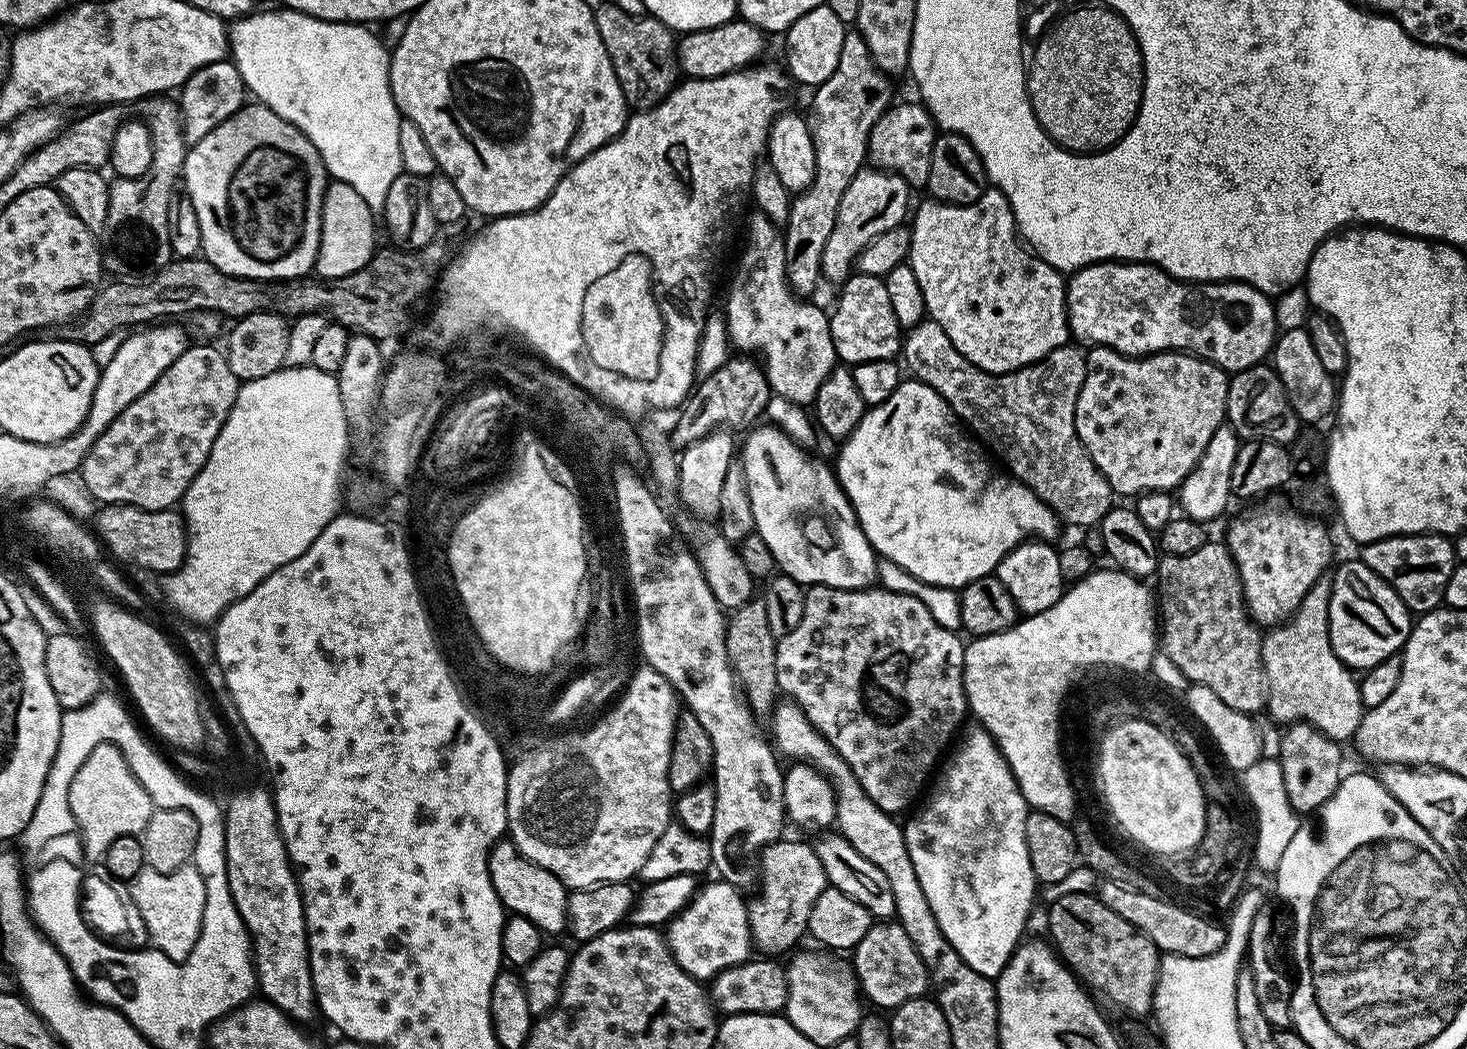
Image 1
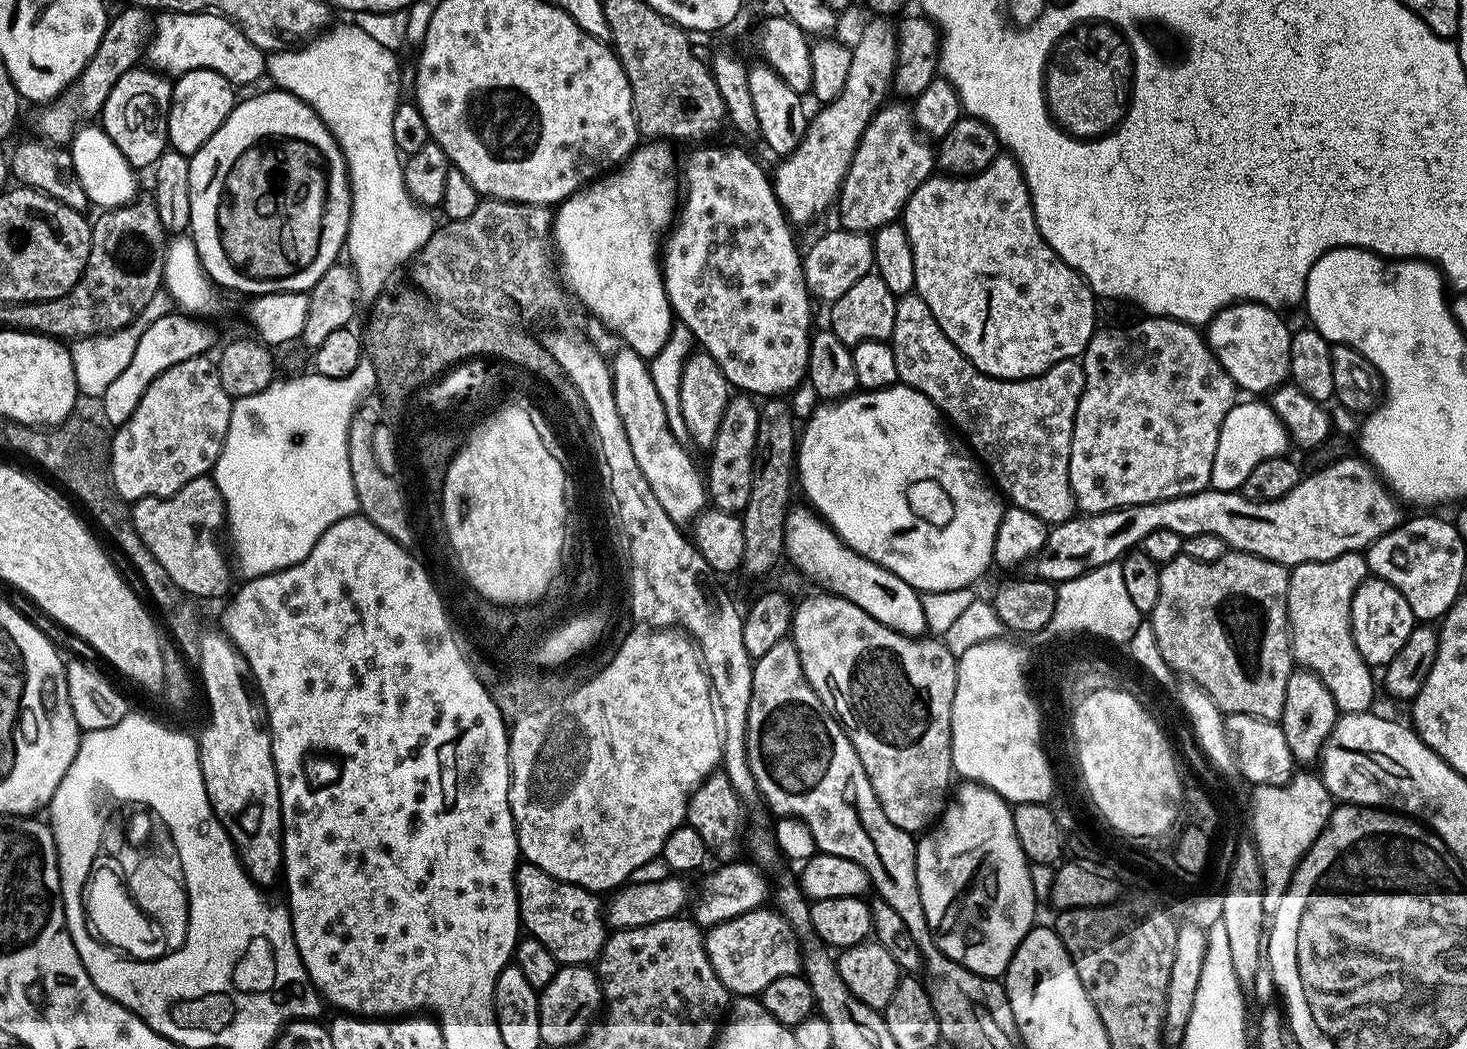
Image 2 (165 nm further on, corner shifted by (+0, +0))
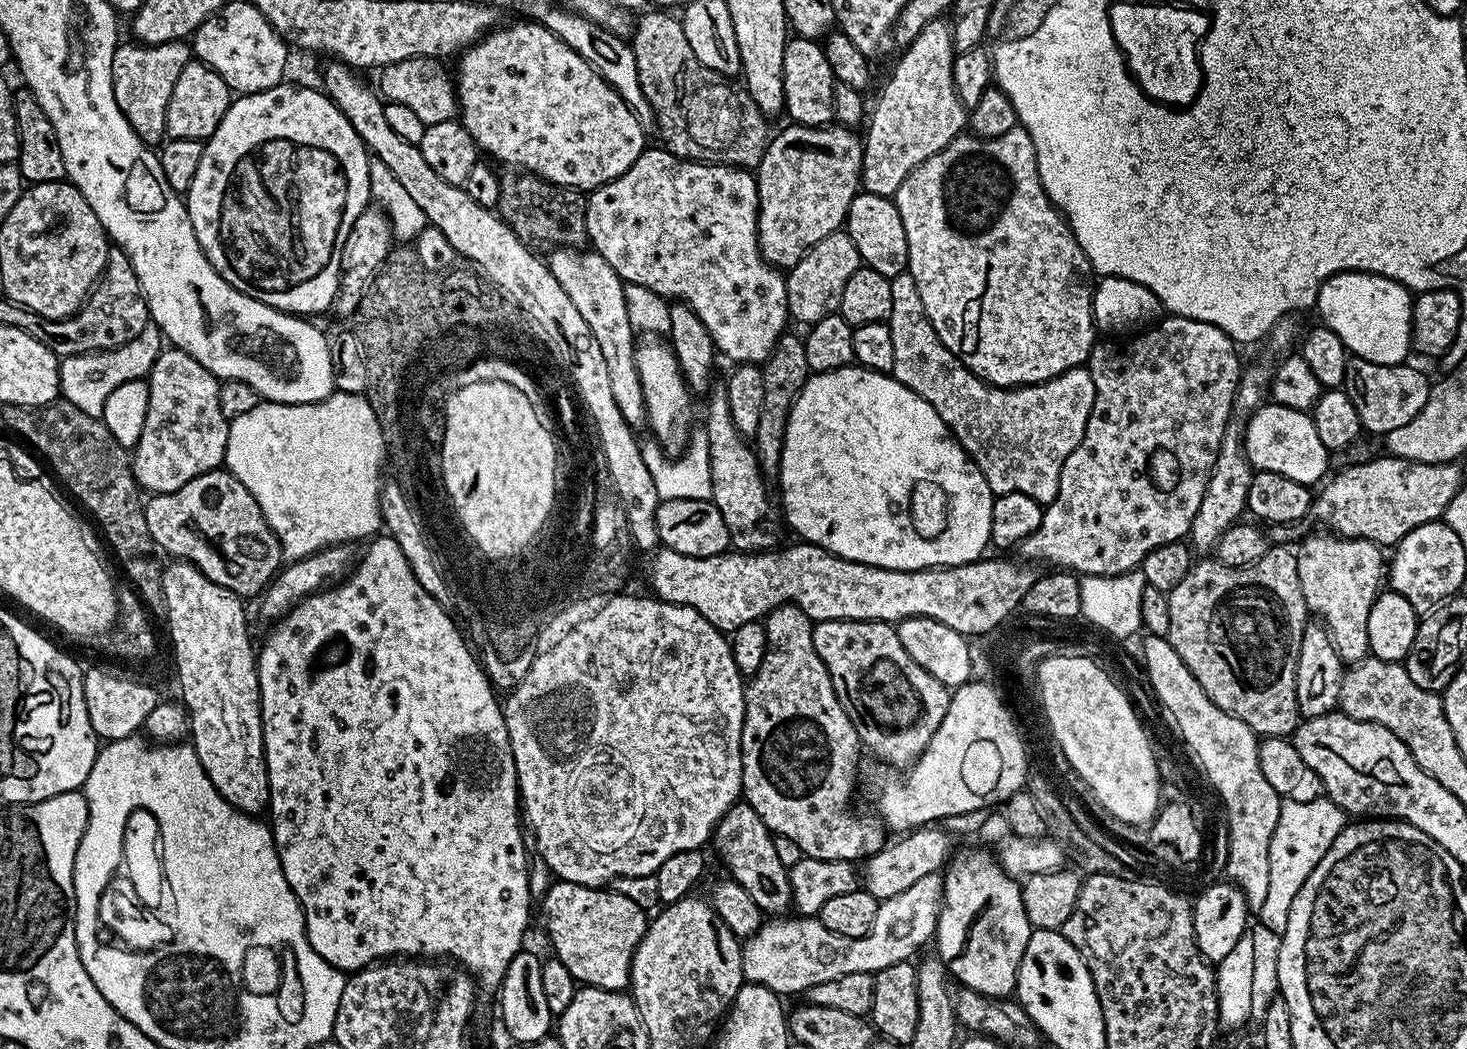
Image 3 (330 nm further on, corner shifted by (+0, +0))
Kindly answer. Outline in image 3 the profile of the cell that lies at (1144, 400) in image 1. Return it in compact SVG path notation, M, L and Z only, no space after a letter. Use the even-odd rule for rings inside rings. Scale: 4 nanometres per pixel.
M1165 315L1147 330L1112 343L1116 344L1097 343L1086 361L1088 372L1094 378L1096 393L1084 437L1062 466L1058 494L1054 502L1044 508L1044 517L1038 530L1034 530L1034 534L1027 536L1018 545L1018 552L1025 556L1021 556L1025 561L1049 560L1057 569L1067 570L1081 577L1122 575L1132 569L1139 569L1140 563L1144 561L1146 554L1150 554L1150 550L1163 544L1183 541L1191 533L1194 514L1198 514L1198 506L1202 506L1202 498L1206 494L1206 486L1216 461L1216 454L1220 451L1224 431L1228 429L1234 416L1232 403L1236 400L1236 388L1240 385L1242 375L1242 363L1240 364L1239 358L1236 357L1238 348L1233 340L1218 326L1201 320L1191 320L1189 316Z

